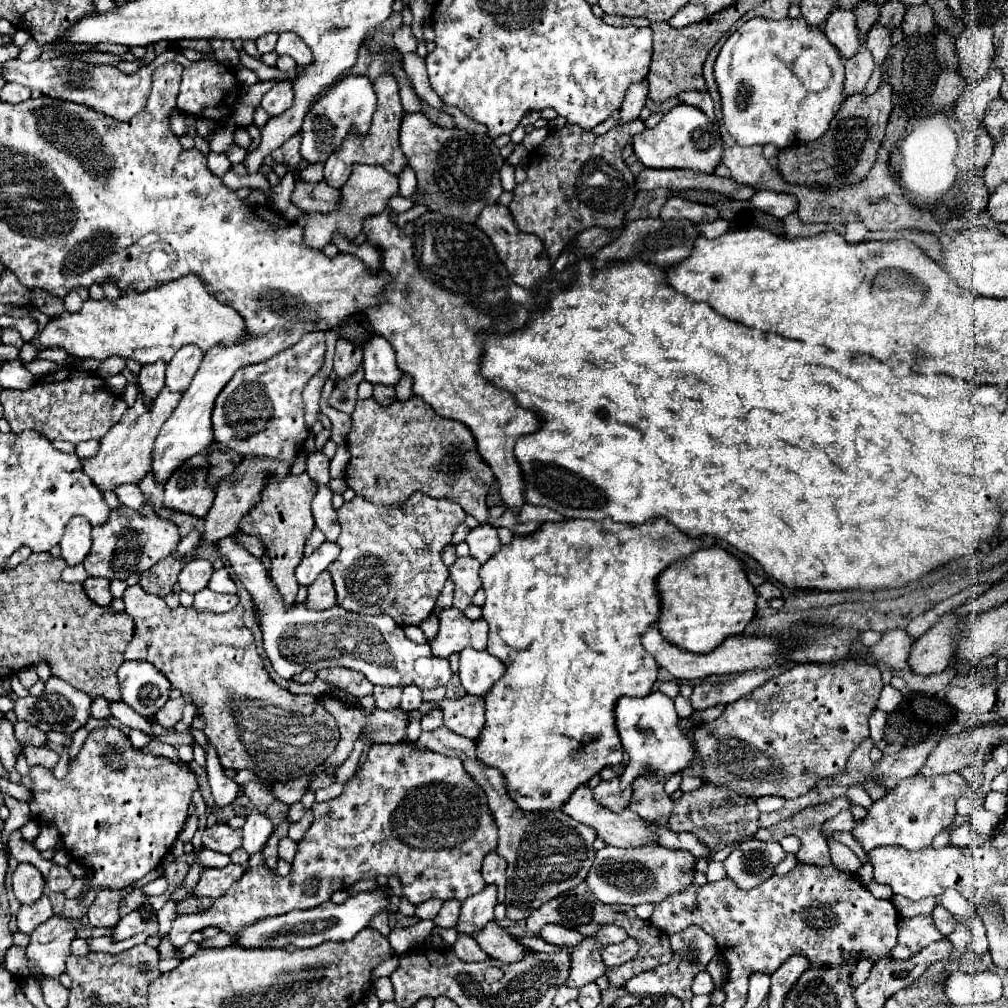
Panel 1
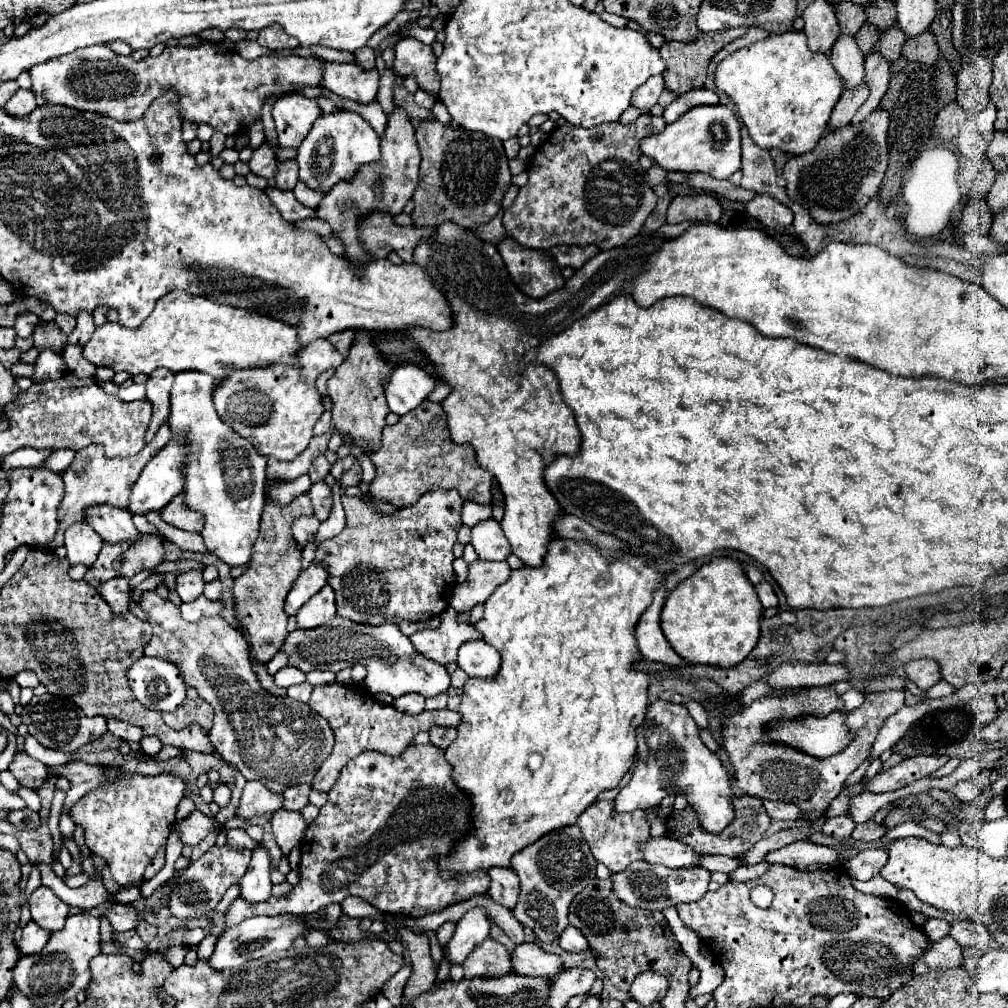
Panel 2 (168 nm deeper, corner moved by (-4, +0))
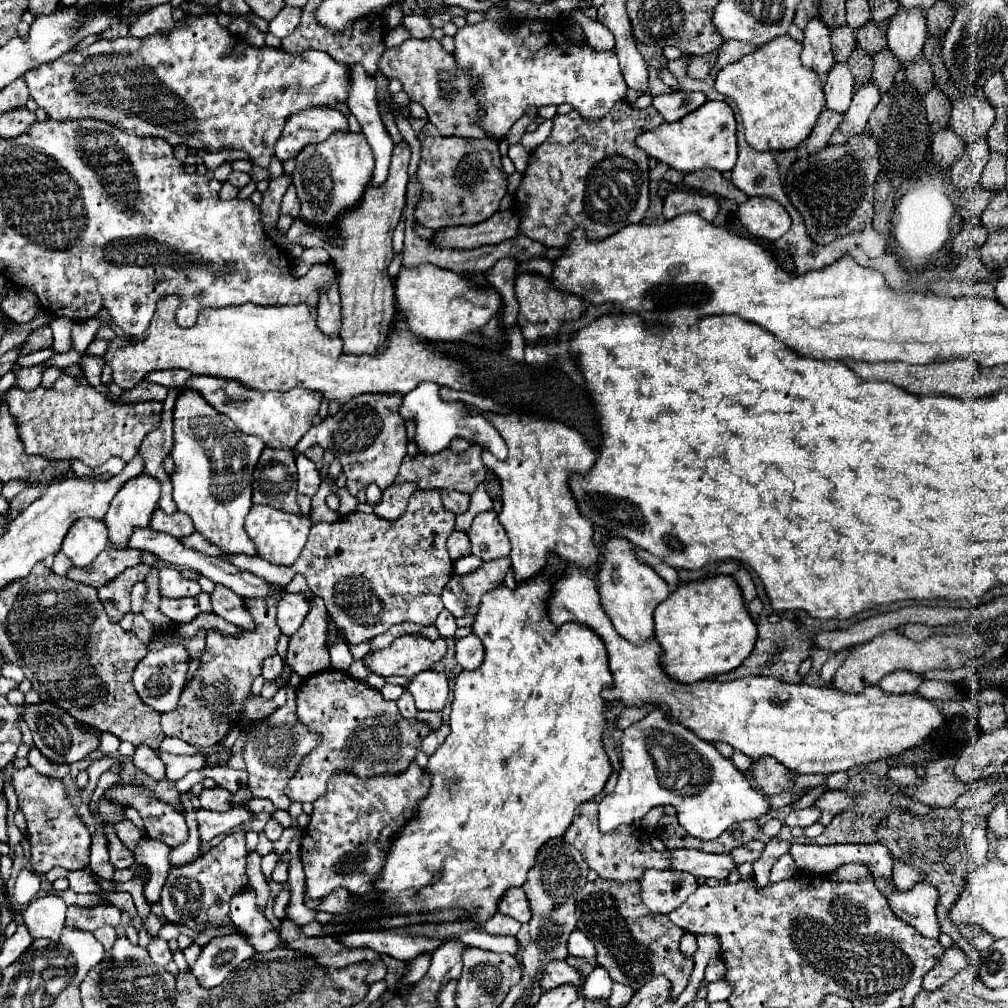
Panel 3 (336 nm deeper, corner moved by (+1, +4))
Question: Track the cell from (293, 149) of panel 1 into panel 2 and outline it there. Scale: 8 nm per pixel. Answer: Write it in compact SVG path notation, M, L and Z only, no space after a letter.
M296 159L278 161L276 187L280 187L280 189L294 189L296 181L298 181L298 163L296 163Z

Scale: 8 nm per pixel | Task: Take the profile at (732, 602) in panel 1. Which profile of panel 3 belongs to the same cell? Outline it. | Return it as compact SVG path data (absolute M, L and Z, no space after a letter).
M715 575L679 587L675 593L669 595L667 601L663 601L655 609L655 639L663 649L659 663L665 675L671 679L679 679L679 683L695 683L737 669L739 663L743 663L755 647L757 627L745 607L743 597L739 595L739 587L735 587L735 581L729 575Z

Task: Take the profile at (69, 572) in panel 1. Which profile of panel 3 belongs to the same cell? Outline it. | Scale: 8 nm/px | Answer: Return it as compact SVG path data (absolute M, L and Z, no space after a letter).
M59 551L55 555L55 560L53 563L53 571L55 573L59 573L59 575L65 575L69 569L71 569L73 565L71 565L71 561L67 559L67 557L62 553L62 551Z

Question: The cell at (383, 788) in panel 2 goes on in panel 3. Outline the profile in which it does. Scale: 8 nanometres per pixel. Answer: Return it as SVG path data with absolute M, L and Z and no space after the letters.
M411 763L411 767L399 775L381 775L373 779L333 775L327 783L327 793L313 803L311 821L301 843L309 897L323 899L339 887L357 895L369 893L383 869L391 839L415 817L417 805L427 795L429 787L431 781L417 763Z

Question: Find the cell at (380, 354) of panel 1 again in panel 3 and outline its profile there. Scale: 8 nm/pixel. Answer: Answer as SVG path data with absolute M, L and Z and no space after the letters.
M421 383L415 391L407 393L403 397L403 405L399 409L401 417L415 423L415 435L413 441L423 455L435 455L443 449L449 449L451 441L455 437L461 437L469 443L481 445L483 451L491 451L497 459L507 459L507 445L499 431L491 425L491 421L485 415L469 413L469 409L461 401L443 401L439 397L439 387L435 383Z

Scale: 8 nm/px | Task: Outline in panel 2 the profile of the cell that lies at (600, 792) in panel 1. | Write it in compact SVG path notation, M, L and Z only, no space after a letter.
M596 801L578 817L576 823L578 827L582 827L584 839L588 841L596 861L604 863L610 871L622 871L624 867L628 867L628 863L642 859L638 845L650 835L650 825L644 819L644 811L618 813L614 809L614 801Z

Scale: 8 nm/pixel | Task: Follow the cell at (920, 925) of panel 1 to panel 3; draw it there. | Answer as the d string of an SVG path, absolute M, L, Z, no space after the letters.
M959 947L947 949L943 959L925 975L923 989L927 989L927 991L939 989L943 983L947 983L953 975L963 971L967 965L969 965L969 959L967 959L967 955Z

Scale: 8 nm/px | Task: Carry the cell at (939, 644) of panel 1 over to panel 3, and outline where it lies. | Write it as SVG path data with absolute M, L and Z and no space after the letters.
M895 671L891 675L885 675L883 681L879 681L879 689L885 695L899 695L899 693L915 693L917 687L923 683L923 679L909 671Z

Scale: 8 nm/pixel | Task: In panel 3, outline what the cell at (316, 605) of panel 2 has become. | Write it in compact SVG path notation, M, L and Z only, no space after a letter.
M313 599L311 611L303 621L303 627L291 637L285 663L291 673L307 679L319 671L329 669L329 653L325 649L327 641L327 609L323 601Z

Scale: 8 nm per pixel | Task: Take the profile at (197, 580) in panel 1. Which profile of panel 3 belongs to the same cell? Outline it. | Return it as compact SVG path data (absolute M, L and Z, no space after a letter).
M163 567L159 571L159 593L161 597L197 597L201 593L201 587L197 581L185 579L181 571L173 567Z

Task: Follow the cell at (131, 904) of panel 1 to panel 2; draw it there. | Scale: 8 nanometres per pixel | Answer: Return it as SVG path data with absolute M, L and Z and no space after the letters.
M116 903L106 911L106 917L110 919L114 931L130 931L136 927L138 909L132 903Z

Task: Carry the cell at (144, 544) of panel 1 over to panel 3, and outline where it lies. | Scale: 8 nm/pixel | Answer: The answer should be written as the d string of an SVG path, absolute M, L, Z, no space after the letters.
M107 547L105 551L101 551L101 555L87 567L71 567L71 571L67 571L67 579L79 581L79 583L87 583L89 587L103 587L107 585L111 579L115 579L117 575L121 575L127 567L133 567L141 561L141 551L139 549L127 549L127 551L111 551L111 547Z

